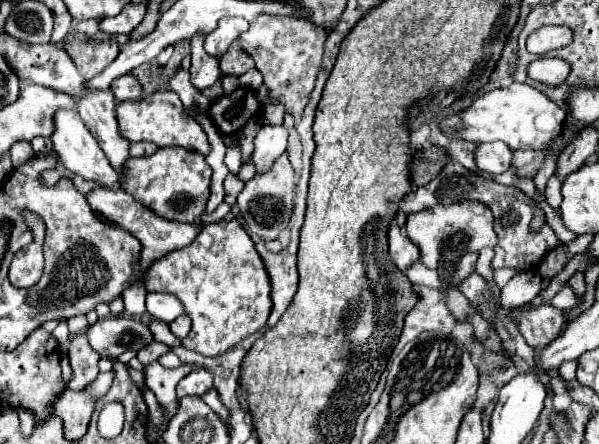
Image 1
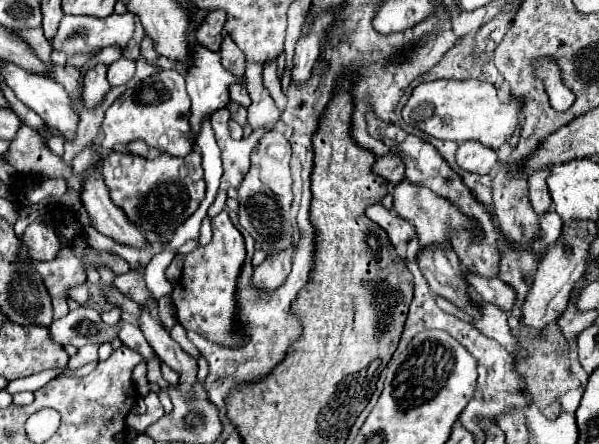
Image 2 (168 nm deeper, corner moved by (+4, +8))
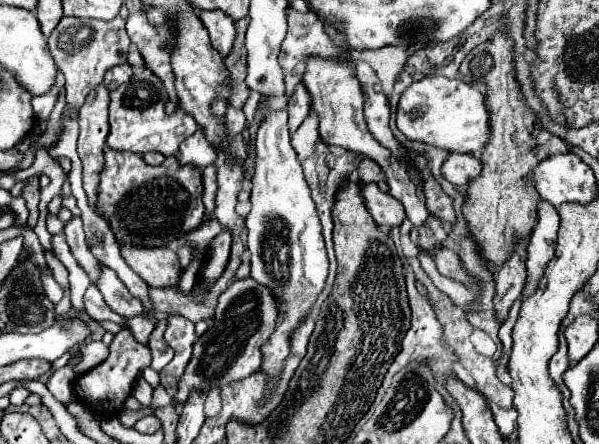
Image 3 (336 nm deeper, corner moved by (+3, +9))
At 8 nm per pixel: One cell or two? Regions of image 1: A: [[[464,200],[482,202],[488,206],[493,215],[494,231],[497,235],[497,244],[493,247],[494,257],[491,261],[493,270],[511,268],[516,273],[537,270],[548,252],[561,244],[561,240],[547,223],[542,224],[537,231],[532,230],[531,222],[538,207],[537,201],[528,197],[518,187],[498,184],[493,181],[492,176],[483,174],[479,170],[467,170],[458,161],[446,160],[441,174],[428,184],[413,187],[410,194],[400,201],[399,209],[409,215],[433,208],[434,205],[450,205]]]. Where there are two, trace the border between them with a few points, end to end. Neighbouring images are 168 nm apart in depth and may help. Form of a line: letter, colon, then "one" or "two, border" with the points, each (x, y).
A: one

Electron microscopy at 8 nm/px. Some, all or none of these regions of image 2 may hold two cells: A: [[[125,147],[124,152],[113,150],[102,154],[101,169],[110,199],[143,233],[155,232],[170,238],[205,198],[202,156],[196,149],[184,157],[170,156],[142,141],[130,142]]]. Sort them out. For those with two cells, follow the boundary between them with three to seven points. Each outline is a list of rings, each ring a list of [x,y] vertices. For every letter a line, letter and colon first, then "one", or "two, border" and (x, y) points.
A: two, border (126, 151), (147, 158), (154, 158), (161, 153)

